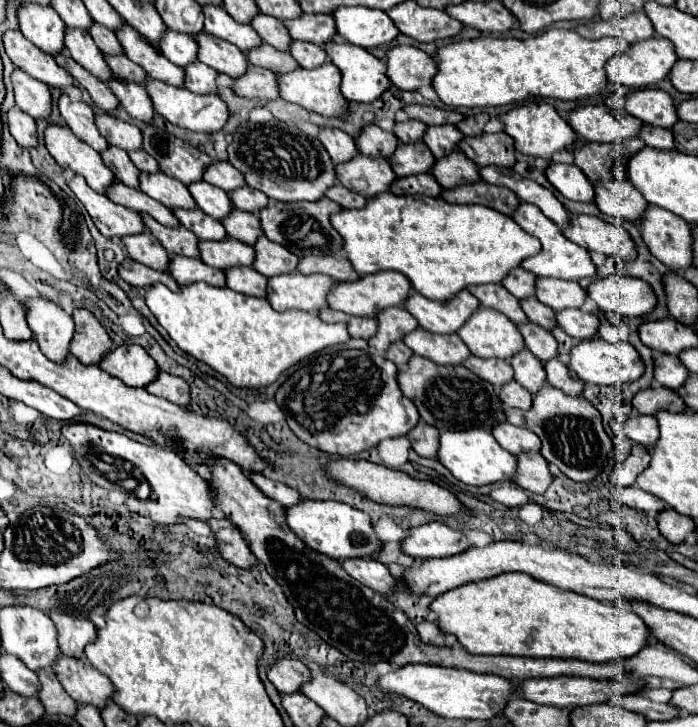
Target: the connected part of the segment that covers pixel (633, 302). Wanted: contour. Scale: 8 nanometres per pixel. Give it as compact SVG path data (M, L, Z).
M625 273L593 281L587 289L587 297L591 297L601 311L615 311L625 317L643 317L657 303L649 283Z

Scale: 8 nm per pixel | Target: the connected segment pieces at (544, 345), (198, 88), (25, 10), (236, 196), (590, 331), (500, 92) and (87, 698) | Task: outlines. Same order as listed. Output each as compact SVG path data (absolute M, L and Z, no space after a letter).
M523 323L517 327L519 333L523 335L525 339L525 347L539 359L539 361L547 361L547 359L553 359L557 357L557 341L555 337L545 331L543 327L537 327L535 323Z
M189 63L185 67L185 89L199 93L199 95L207 95L207 93L215 93L217 85L215 85L215 77L217 71L207 67L205 63Z
M21 3L17 9L19 31L35 43L41 51L49 55L61 53L63 47L63 31L65 23L53 11L53 7L43 7L37 3Z
M239 187L237 191L229 191L229 199L231 203L235 203L237 209L251 213L257 213L261 207L265 207L265 203L269 203L265 193L255 191L251 187Z
M581 309L557 311L557 325L575 339L589 339L599 329L599 319L593 313L583 313Z
M547 29L535 37L527 39L501 39L501 37L477 37L461 39L443 45L435 51L437 73L433 77L433 89L439 99L449 107L497 107L509 103L521 103L529 97L553 97L563 101L573 101L581 97L591 97L601 93L609 79L605 79L605 63L623 51L627 45L615 37L585 39L569 29Z
M61 653L53 663L53 673L77 703L91 703L101 709L113 697L113 685L109 677L97 671L85 659L67 657Z

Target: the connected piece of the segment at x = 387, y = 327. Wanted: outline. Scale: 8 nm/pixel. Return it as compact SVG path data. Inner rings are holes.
M401 305L389 307L387 311L377 313L377 333L367 343L377 353L385 353L385 347L389 347L389 343L399 341L415 327L417 321L413 319L413 315L409 315L409 311L405 311Z

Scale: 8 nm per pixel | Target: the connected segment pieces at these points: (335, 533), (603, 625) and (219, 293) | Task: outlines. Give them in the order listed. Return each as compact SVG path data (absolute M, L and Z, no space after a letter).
M301 501L295 507L287 509L287 523L291 531L305 541L305 545L313 551L321 551L331 559L345 561L351 557L375 559L383 547L383 541L377 537L371 519L367 513L339 503L339 501Z
M525 573L499 575L479 583L465 583L445 595L439 595L431 603L431 611L437 615L439 627L445 633L457 635L457 641L469 651L479 655L521 655L521 657L559 657L581 659L589 663L621 661L637 655L647 647L649 629L643 619L625 605L603 603L573 591L565 591Z
M153 283L147 293L145 293L145 303L149 307L149 311L155 315L155 319L159 321L159 325L169 333L169 337L177 343L177 347L185 353L189 353L191 357L207 363L211 369L215 369L217 373L221 373L223 377L227 377L227 381L235 387L249 387L249 389L257 389L257 387L265 387L265 385L271 385L285 369L289 369L291 365L299 363L301 359L305 357L311 357L313 353L329 347L329 345L337 345L337 343L345 343L349 339L349 333L347 333L347 327L345 323L325 323L321 321L315 313L305 313L301 309L289 309L289 311L273 311L273 307L269 307L269 301L267 299L259 299L259 297L249 297L249 295L243 295L243 293L237 293L237 291L231 291L229 287L213 287L213 285L207 285L207 283L193 283L193 285L181 285L179 291L171 291L167 289L165 285L161 283Z

